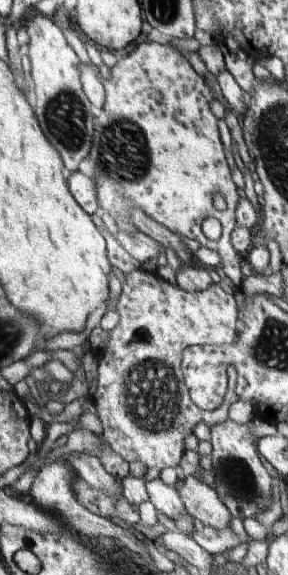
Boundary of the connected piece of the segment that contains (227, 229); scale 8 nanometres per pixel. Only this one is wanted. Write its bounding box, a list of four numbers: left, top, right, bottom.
[88,42,243,290]

